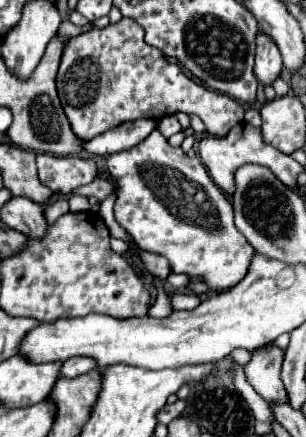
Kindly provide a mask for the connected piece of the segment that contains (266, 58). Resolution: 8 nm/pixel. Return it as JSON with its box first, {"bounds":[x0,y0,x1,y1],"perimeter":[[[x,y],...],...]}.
{"bounds":[254,34,282,86],"perimeter":[[[258,34],[256,38],[256,64],[254,64],[254,76],[258,84],[262,86],[272,86],[272,82],[280,76],[282,72],[282,58],[278,54],[278,48],[270,38],[264,34]]]}

